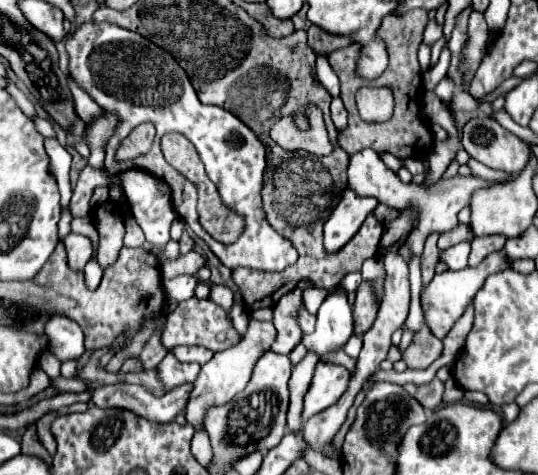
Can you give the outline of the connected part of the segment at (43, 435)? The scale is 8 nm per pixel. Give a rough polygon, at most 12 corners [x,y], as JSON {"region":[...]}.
{"region":[[57,413],[36,420],[36,434],[50,456],[56,452],[50,424]]}

